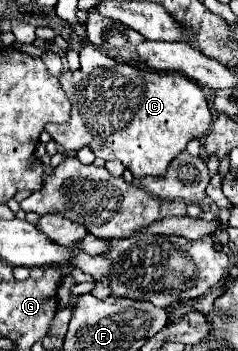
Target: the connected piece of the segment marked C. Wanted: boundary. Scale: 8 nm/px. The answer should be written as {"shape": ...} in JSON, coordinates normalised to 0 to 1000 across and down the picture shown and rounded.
{"shape":[[[382,128],[340,140],[340,191],[324,202],[265,202],[248,236],[282,265],[282,282],[298,282],[298,333],[265,356],[197,356],[189,373],[273,436],[324,436],[340,419],[382,419],[382,430],[416,453],[508,459],[567,510],[618,499],[693,499],[710,464],[786,419],[786,407],[803,396],[861,390],[887,362],[887,316],[828,236],[811,236],[777,214],[634,208],[542,179],[500,179]]]}

